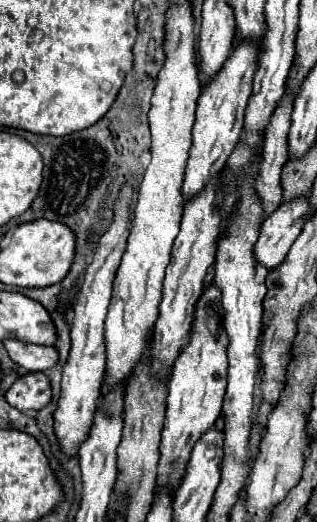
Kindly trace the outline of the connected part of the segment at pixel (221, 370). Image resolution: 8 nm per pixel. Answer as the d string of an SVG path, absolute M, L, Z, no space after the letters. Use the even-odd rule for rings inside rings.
M209 286L209 290L197 302L195 320L193 320L193 328L189 334L189 344L183 348L181 356L175 360L175 366L169 378L169 396L167 396L167 412L165 412L165 424L161 432L161 444L159 444L161 456L159 456L159 466L157 466L155 492L169 492L173 496L183 482L193 446L219 418L223 394L225 394L227 334L225 334L219 314L205 308L207 294L209 298L211 294L213 298L221 298L221 290L215 286Z

